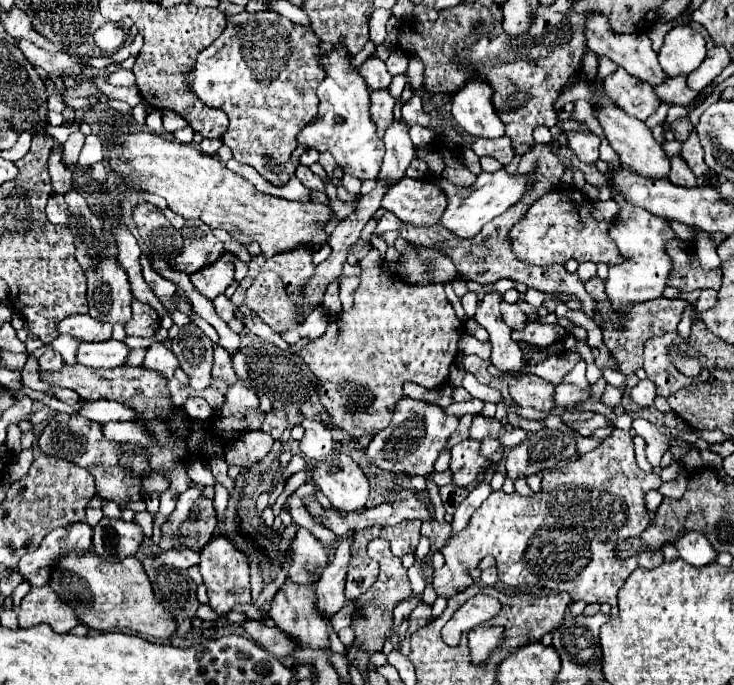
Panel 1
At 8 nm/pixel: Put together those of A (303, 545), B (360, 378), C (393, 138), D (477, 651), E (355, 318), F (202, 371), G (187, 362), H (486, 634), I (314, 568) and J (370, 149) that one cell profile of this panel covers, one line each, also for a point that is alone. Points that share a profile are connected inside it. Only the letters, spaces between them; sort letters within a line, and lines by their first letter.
A I
B E
C
D H
F G
J

